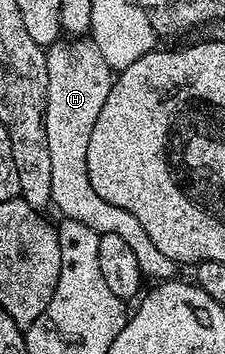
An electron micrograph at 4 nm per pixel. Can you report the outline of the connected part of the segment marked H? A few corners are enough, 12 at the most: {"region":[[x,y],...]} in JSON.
{"region":[[91,39],[47,49],[52,204],[177,279],[134,214],[94,194],[86,146],[114,69]]}

